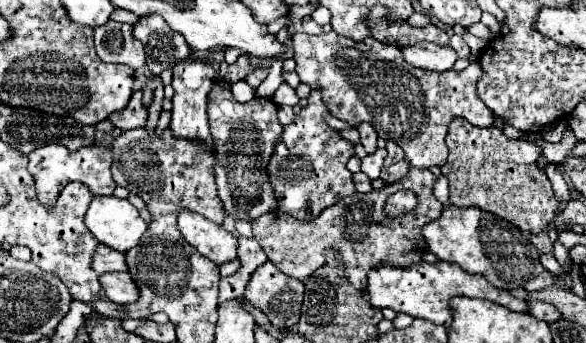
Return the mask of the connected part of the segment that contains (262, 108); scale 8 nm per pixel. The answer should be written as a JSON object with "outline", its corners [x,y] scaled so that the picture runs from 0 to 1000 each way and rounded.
{"outline":[[[365,236],[355,277],[355,347],[365,405],[365,510],[372,539],[372,574],[386,627],[399,644],[437,644],[444,627],[474,609],[471,563],[457,516],[457,469],[468,446],[474,405],[481,405],[485,370],[474,353],[474,312],[464,289],[433,283],[423,300],[406,300],[396,283],[392,236]]]}

